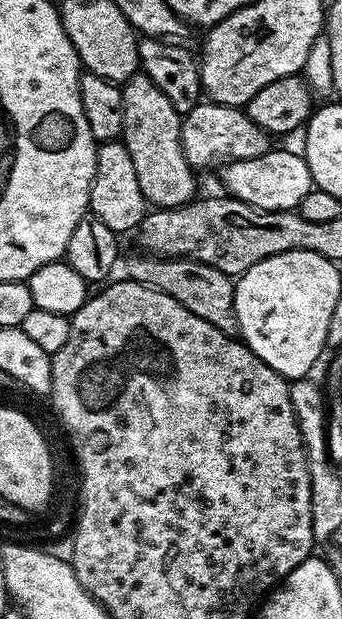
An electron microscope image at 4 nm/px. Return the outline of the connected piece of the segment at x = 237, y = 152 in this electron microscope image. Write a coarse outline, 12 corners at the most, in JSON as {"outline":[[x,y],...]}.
{"outline":[[199,102],[181,145],[195,170],[259,158],[271,137],[241,108]]}

